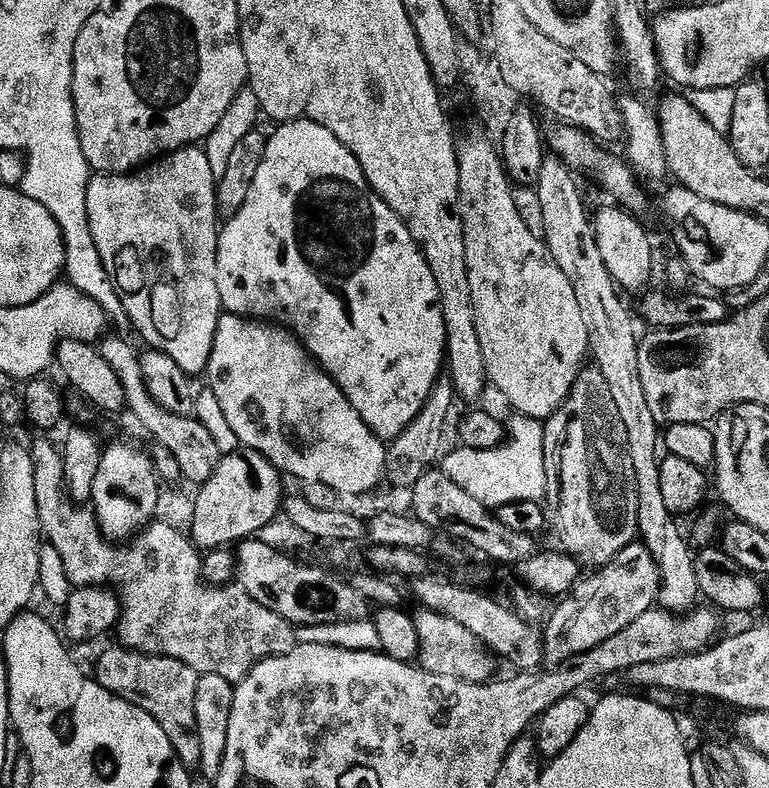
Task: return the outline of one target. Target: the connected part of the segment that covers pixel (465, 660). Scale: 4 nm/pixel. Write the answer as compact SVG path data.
M427 610L415 613L414 619L420 639L419 667L434 674L450 675L475 684L486 684L493 679L492 671L498 663L497 657L478 637L466 630L465 626L459 625L452 618Z

